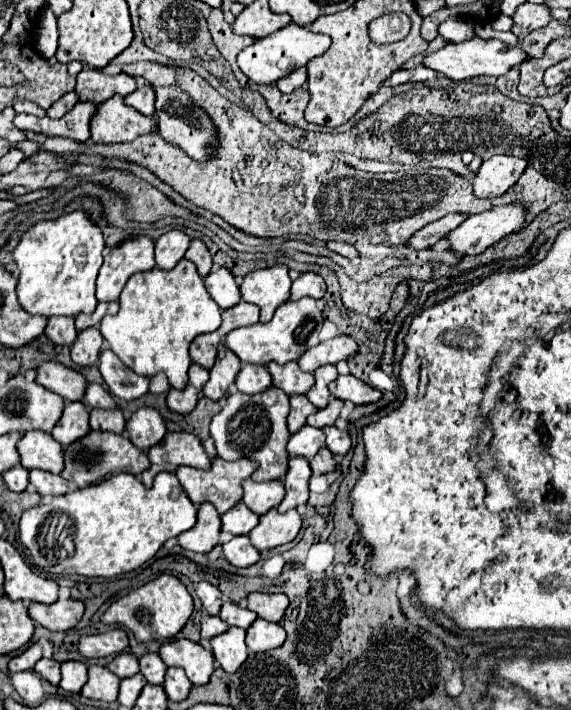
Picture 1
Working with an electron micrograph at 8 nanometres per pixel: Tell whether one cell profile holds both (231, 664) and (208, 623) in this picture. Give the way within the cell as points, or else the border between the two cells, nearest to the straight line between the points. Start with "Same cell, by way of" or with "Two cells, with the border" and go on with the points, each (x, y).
Two cells, with the border (211, 640), (215, 636), (218, 636), (219, 634), (226, 632), (228, 630), (228, 627)

